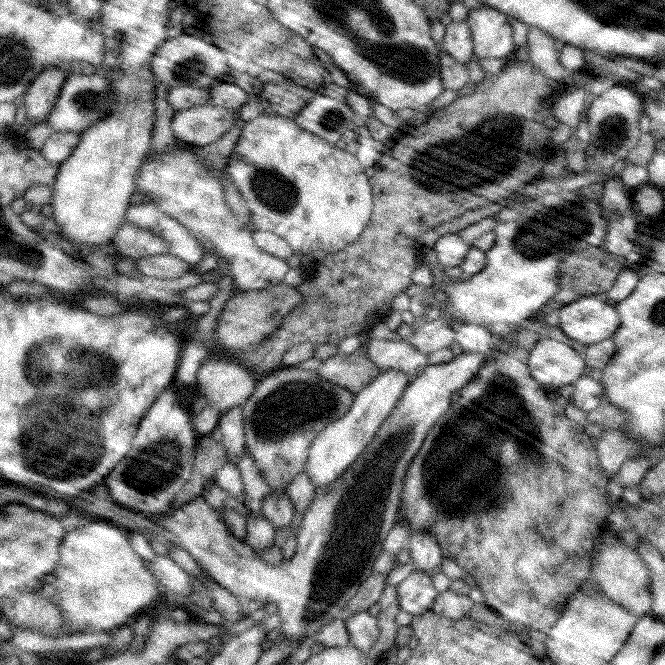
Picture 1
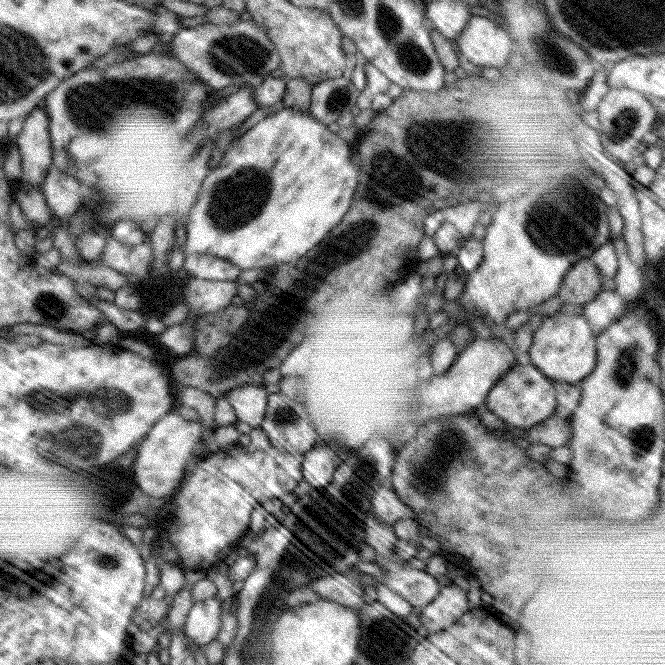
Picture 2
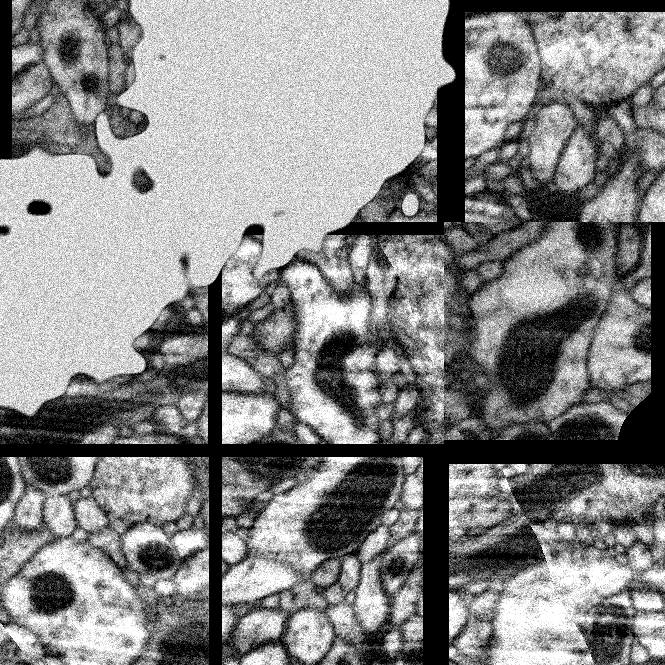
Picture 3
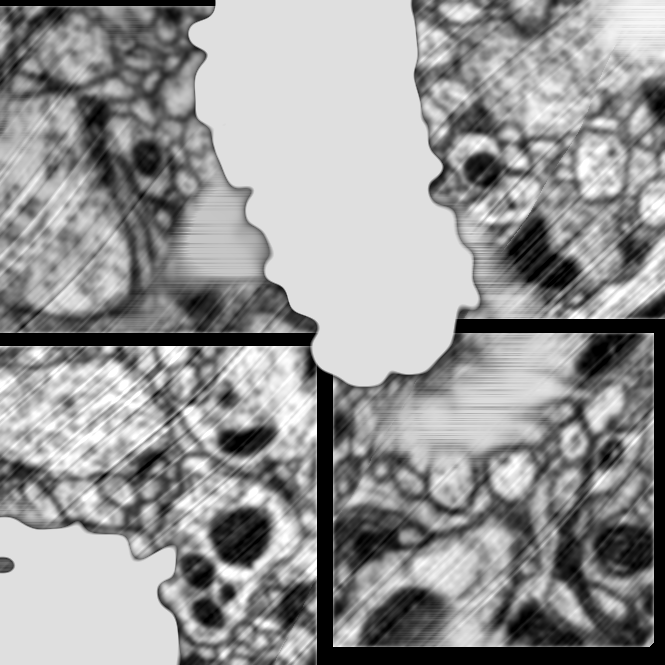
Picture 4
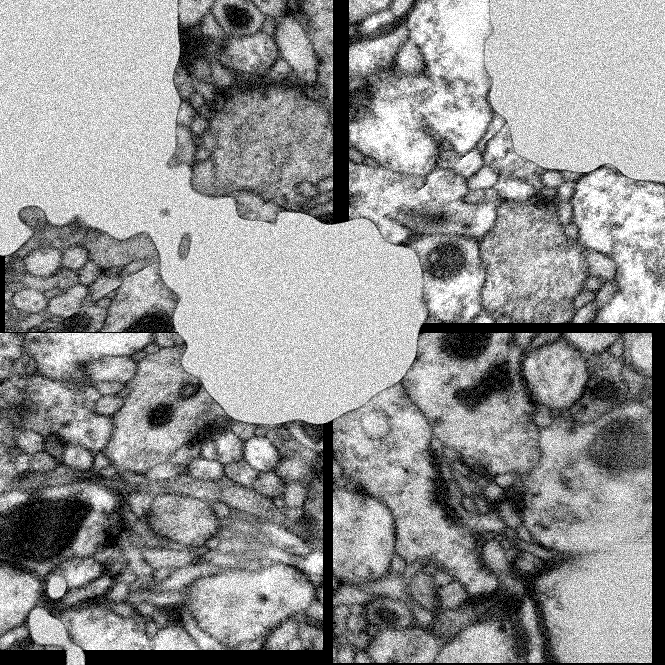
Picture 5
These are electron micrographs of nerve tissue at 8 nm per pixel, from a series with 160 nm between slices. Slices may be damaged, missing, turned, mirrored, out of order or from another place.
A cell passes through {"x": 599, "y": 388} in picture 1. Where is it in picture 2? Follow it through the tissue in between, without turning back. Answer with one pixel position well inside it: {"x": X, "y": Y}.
{"x": 553, "y": 433}

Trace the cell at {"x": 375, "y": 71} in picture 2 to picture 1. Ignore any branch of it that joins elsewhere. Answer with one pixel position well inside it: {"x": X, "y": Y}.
{"x": 371, "y": 152}

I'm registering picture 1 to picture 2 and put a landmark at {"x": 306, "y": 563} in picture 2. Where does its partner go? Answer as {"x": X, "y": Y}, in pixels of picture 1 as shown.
{"x": 323, "y": 596}

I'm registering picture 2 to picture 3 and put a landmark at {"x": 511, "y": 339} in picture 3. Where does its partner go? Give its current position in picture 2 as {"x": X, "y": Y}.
{"x": 586, "y": 500}

